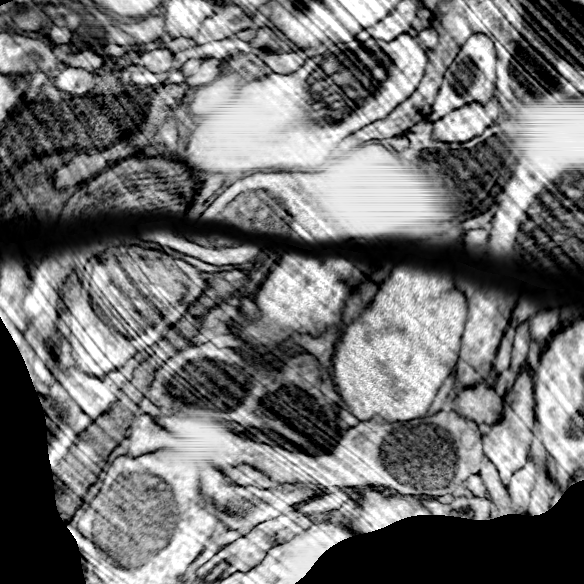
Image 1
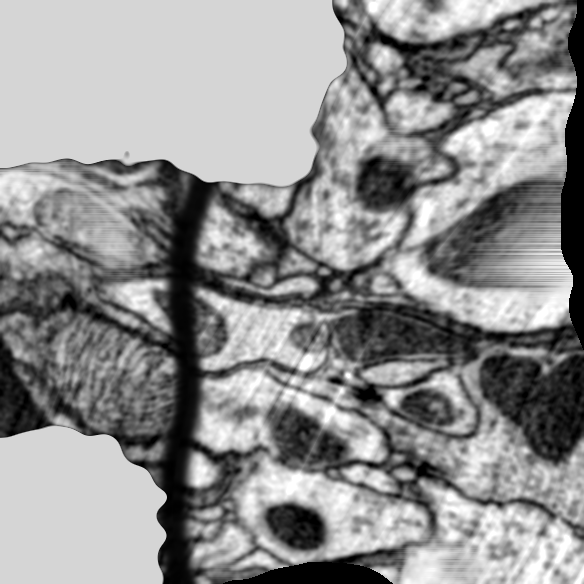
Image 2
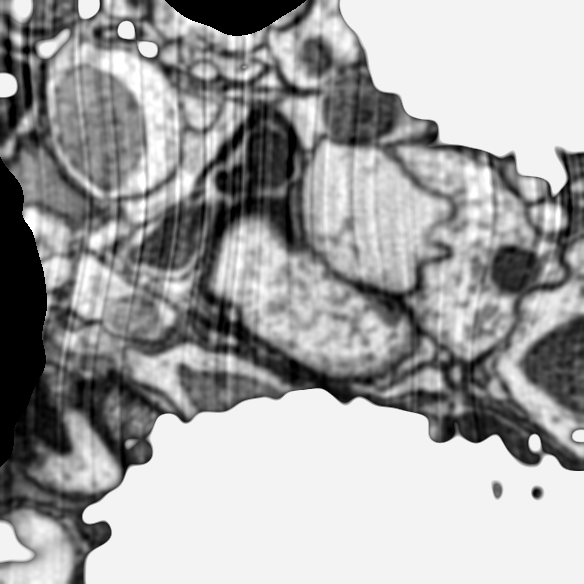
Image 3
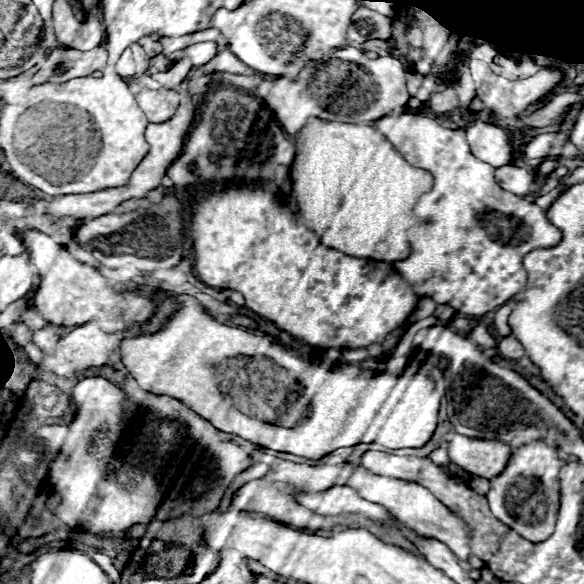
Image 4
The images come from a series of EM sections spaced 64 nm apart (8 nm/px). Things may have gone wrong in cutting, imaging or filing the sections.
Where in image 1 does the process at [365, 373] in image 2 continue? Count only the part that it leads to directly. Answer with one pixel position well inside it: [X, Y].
[470, 120]

